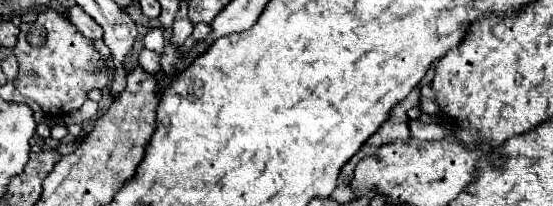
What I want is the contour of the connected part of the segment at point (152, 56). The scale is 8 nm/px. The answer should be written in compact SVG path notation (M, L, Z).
M143 51L143 53L139 55L139 65L141 65L141 69L143 69L145 73L157 73L157 71L161 69L159 61L161 61L161 55L157 55L157 53L153 53L153 51Z

